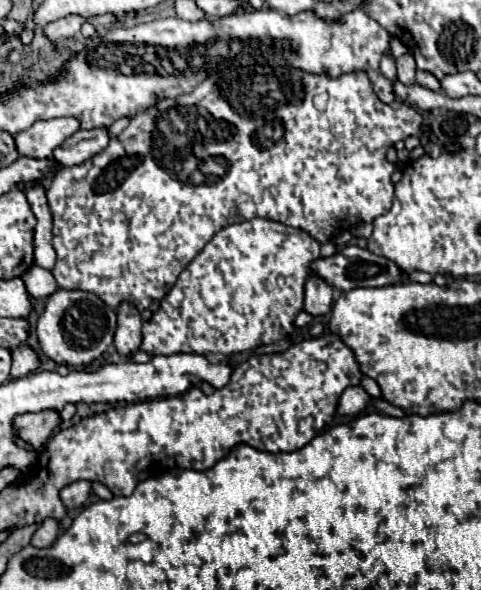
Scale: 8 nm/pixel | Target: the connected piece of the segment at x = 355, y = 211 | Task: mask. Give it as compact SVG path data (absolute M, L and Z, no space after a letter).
M253 66L253 68L249 68L249 70L247 70L247 68L245 68L245 70L243 70L243 68L235 68L235 70L231 68L231 74L213 74L213 76L209 76L205 82L201 82L191 94L185 94L185 106L181 106L181 100L171 100L171 98L159 100L157 104L153 104L153 106L147 108L145 112L141 112L141 114L137 114L135 118L131 118L129 126L127 126L117 138L113 138L113 140L109 142L109 146L107 146L101 154L97 154L95 158L91 158L91 160L87 160L87 162L83 162L83 164L69 166L69 168L63 166L61 170L57 170L57 174L53 176L53 182L51 182L49 190L47 190L47 200L49 200L49 208L51 208L51 216L53 216L53 230L51 230L51 234L53 234L53 248L55 248L55 252L57 252L57 264L55 264L55 268L53 268L53 276L55 276L55 280L57 280L57 286L63 288L63 290L85 290L85 292L93 292L93 294L97 294L97 296L99 296L107 306L111 306L111 308L117 308L121 302L129 302L129 304L133 304L139 312L143 312L143 310L147 310L147 308L151 306L151 302L161 300L161 298L173 288L173 284L175 284L175 280L179 278L181 270L187 268L189 262L201 252L201 248L203 248L221 228L225 228L225 226L229 226L229 224L237 224L237 222L243 222L243 220L249 220L249 218L273 218L275 222L285 222L287 226L297 226L297 228L301 228L301 230L305 230L311 238L317 238L319 244L325 244L325 242L329 242L329 240L333 238L333 234L337 232L337 228L343 230L343 228L351 228L351 226L355 226L355 224L359 224L359 222L373 222L377 216L389 212L389 206L391 206L391 202L393 202L393 182L391 182L391 174L393 174L395 170L399 170L399 164L391 164L391 162L385 158L385 154L387 154L387 150L389 150L391 146L395 146L397 142L401 142L401 140L405 140L405 138L409 138L409 136L419 134L421 124L423 124L421 114L419 114L415 108L411 108L409 104L405 104L405 102L401 102L401 100L395 100L395 102L391 102L391 104L383 104L383 102L375 96L373 86L371 86L371 80L369 80L363 72L343 74L343 76L335 78L335 80L331 80L326 74L311 76L311 74L303 72L302 70L288 67L277 67L274 70L271 70L271 68L261 68L261 66Z

